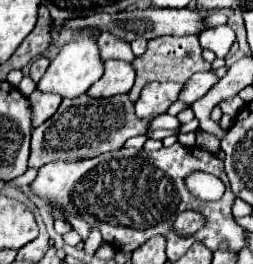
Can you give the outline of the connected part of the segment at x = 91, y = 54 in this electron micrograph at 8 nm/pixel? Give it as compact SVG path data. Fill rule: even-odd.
M82 36L68 42L50 62L42 82L38 82L38 90L58 94L62 98L74 98L100 80L102 72L96 40Z

